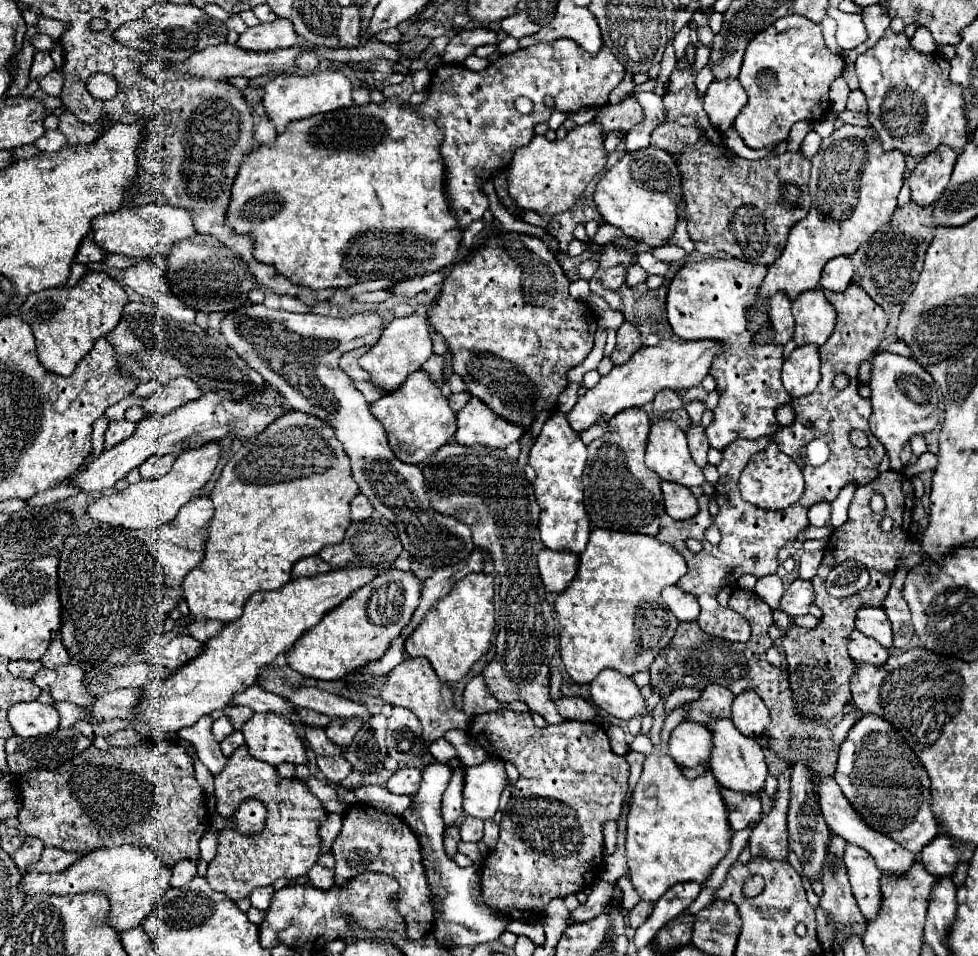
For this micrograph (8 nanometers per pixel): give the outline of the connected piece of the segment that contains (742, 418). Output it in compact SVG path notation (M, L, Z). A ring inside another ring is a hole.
M710 258L710 260L702 260L702 262L694 262L694 264L686 264L676 278L670 284L668 290L668 302L666 302L666 310L668 310L668 322L672 326L672 332L680 338L680 340L716 340L722 346L720 358L714 358L712 366L710 366L710 376L714 376L716 380L716 390L718 390L718 406L714 408L714 418L710 422L710 426L706 428L706 436L712 448L724 450L730 442L734 442L736 438L762 438L762 436L772 436L780 424L774 416L774 412L784 406L784 404L792 404L792 396L784 390L782 380L780 380L780 372L782 372L782 364L784 364L784 356L782 356L782 344L778 342L766 342L766 344L754 344L754 336L762 330L770 326L770 316L768 316L768 308L770 304L764 304L764 310L760 310L760 306L756 304L758 300L758 286L762 284L766 276L766 266L754 266L748 262L742 262L738 258ZM748 310L754 310L754 316L748 316Z

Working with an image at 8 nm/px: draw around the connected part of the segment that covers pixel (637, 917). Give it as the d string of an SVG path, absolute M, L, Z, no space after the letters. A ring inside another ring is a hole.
M640 900L638 904L636 904L636 908L630 912L630 926L636 930L638 926L642 926L644 922L646 922L646 918L652 914L652 910L654 910L654 902L644 902L644 900Z

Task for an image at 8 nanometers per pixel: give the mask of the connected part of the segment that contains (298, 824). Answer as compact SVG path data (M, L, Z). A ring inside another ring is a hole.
M240 746L230 758L220 776L214 778L216 810L228 818L248 798L254 796L266 804L266 828L256 836L242 836L234 830L222 830L218 838L218 854L208 866L206 880L212 890L226 894L230 900L248 898L258 886L274 884L278 878L304 876L318 860L320 836L318 826L326 820L326 812L318 798L308 792L302 780L286 778L278 782L274 766L250 756L246 746Z

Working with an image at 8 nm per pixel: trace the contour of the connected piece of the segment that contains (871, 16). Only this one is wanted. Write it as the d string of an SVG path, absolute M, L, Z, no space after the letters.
M872 4L872 6L866 6L862 10L862 20L866 24L866 30L868 30L867 40L855 48L856 52L860 55L866 52L870 46L874 46L880 36L884 34L884 30L888 28L890 24L890 16L886 14L886 10L880 6L880 4Z

